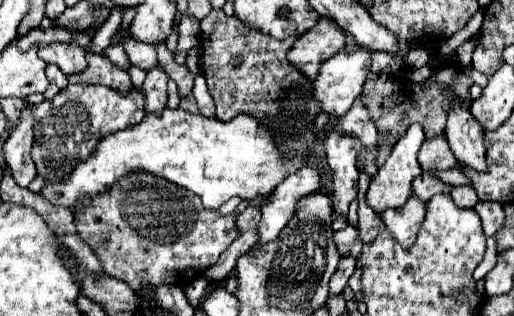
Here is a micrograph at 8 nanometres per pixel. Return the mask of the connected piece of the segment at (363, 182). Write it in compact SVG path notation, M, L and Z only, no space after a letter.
M359 171L359 191L357 193L358 200L358 230L363 243L372 242L372 240L385 230L385 226L380 217L366 204L365 195L369 188L371 177Z

